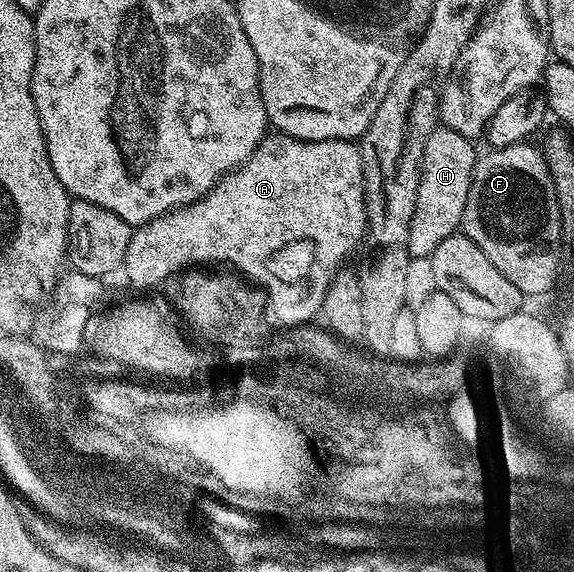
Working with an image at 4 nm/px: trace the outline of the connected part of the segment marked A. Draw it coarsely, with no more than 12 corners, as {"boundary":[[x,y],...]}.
{"boundary":[[266,134],[123,272],[230,263],[288,328],[316,320],[365,219],[348,139]]}

